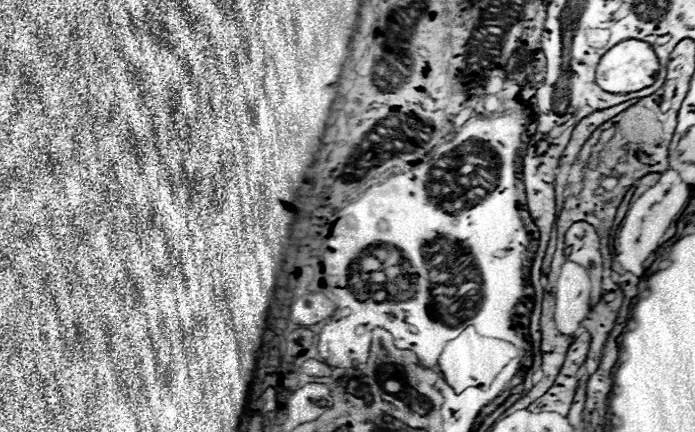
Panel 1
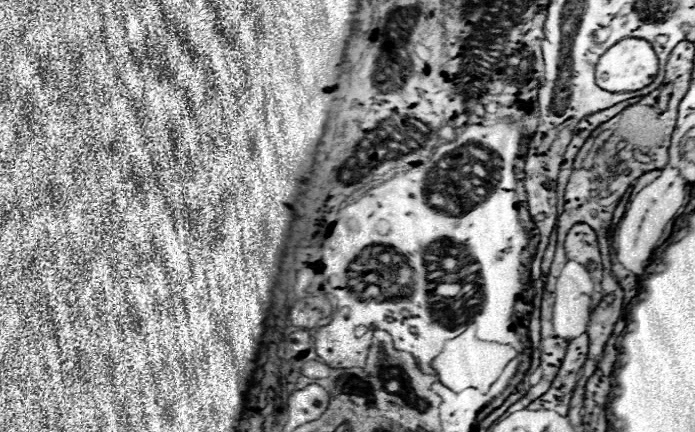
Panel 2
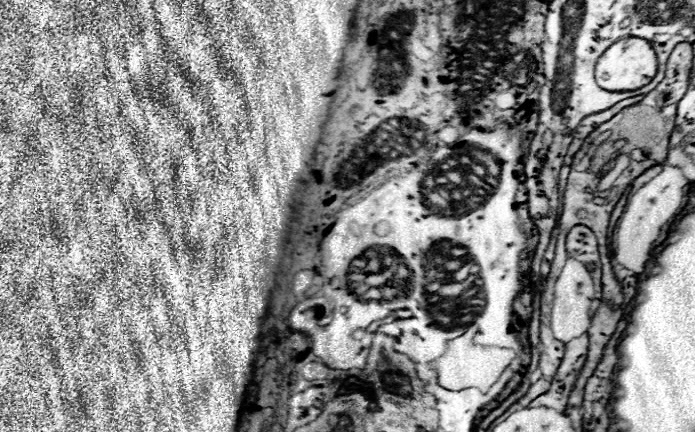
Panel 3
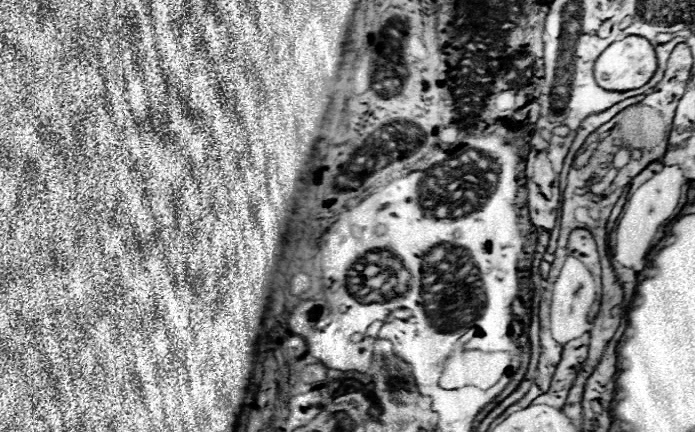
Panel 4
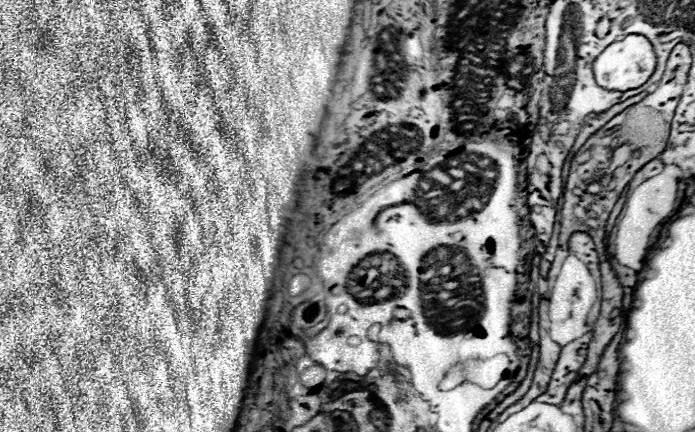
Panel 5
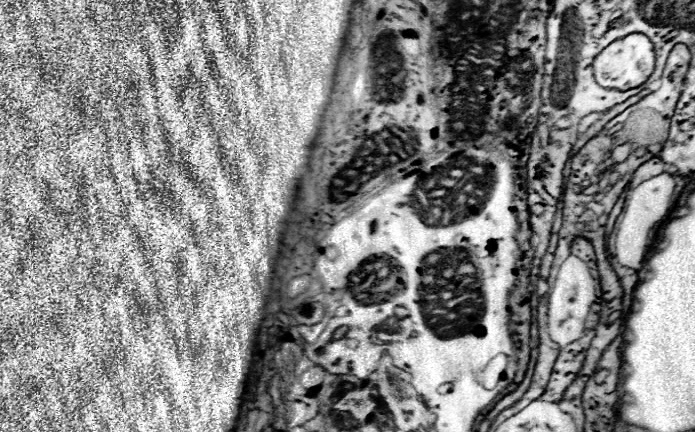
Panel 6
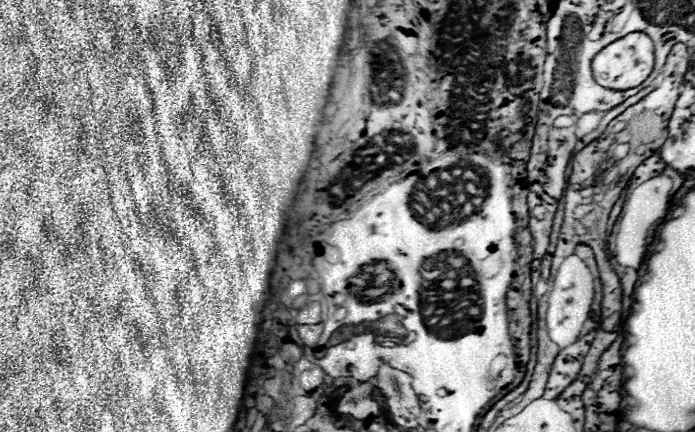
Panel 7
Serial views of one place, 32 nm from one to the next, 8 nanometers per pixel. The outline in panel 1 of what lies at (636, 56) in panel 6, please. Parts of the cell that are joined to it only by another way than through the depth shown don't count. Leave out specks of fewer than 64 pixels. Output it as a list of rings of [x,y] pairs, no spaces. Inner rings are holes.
[[[624,40],[618,42],[616,46],[612,46],[612,50],[608,50],[608,54],[604,54],[604,58],[600,58],[598,66],[596,66],[596,84],[606,90],[606,92],[614,92],[614,94],[626,94],[626,92],[636,92],[642,90],[646,86],[650,86],[656,80],[656,72],[658,72],[658,58],[652,50],[652,46],[644,40]]]

